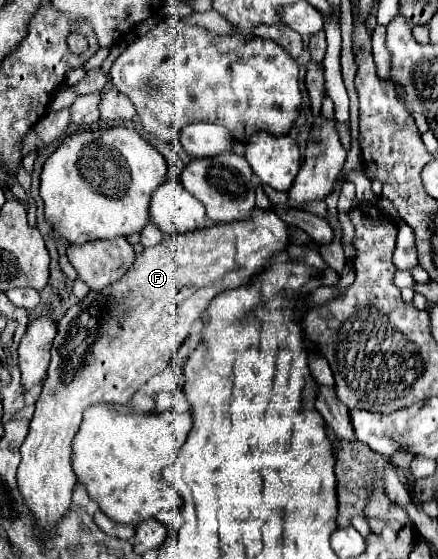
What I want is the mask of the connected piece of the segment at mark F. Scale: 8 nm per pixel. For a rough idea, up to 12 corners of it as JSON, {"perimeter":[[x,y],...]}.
{"perimeter":[[275,211],[143,249],[57,323],[21,445],[41,527],[93,403],[127,405],[221,291],[285,251]]}

